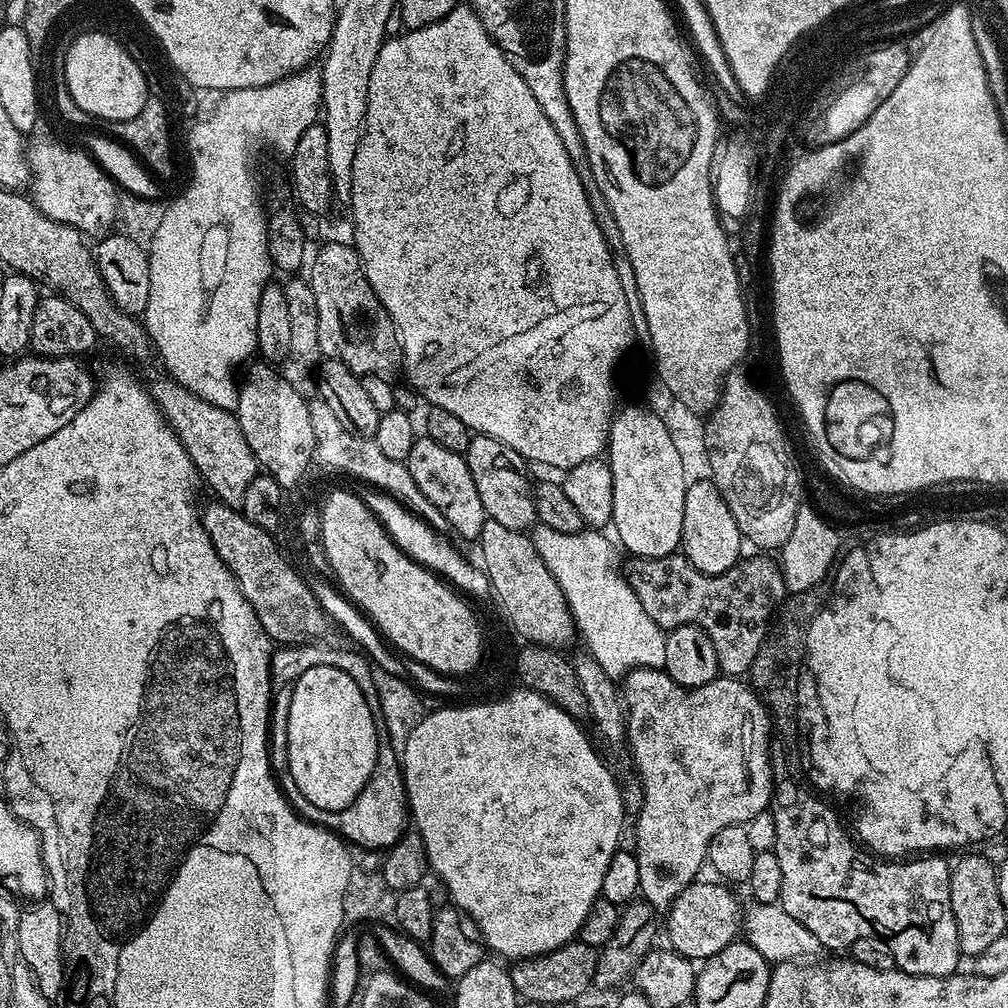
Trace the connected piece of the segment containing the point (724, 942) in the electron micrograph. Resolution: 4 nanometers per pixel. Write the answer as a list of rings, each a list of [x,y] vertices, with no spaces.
[[[720,882],[700,883],[688,884],[666,913],[671,951],[693,962],[703,962],[718,954],[733,944],[742,932],[742,904],[736,901],[736,896],[732,893],[735,891]]]

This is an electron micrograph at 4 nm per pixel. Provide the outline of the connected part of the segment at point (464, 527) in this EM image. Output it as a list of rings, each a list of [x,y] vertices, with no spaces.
[[[427,434],[421,435],[410,446],[410,454],[406,461],[411,477],[426,494],[426,498],[446,518],[448,528],[456,531],[464,540],[475,541],[479,537],[485,522],[482,498],[478,498],[478,486],[474,486],[474,478],[470,478],[470,466],[463,455],[454,450],[446,450],[446,446],[438,446]]]

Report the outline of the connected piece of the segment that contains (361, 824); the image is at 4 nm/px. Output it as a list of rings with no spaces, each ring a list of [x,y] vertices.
[[[381,738],[378,742],[378,758],[374,770],[370,774],[366,786],[362,786],[358,798],[354,798],[354,802],[350,806],[337,812],[318,810],[311,804],[305,803],[301,803],[299,807],[299,815],[303,816],[308,823],[317,824],[319,828],[335,832],[349,845],[357,844],[360,848],[387,850],[400,841],[410,824],[408,794],[404,791],[404,769],[401,757],[396,753],[390,741]]]

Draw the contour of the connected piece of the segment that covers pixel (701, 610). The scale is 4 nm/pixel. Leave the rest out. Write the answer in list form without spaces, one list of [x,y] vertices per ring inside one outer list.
[[[683,554],[671,556],[659,556],[658,558],[633,559],[632,569],[627,569],[628,583],[638,594],[638,600],[642,602],[642,610],[662,629],[671,630],[683,624],[697,624],[702,630],[710,634],[710,642],[714,642],[714,650],[722,660],[728,660],[728,654],[758,654],[758,636],[768,634],[768,629],[763,626],[764,620],[771,615],[768,611],[768,586],[774,580],[780,570],[779,563],[775,559],[767,560],[767,555],[756,554],[753,560],[741,559],[737,567],[726,570],[721,576],[701,574],[695,566],[685,558]]]

